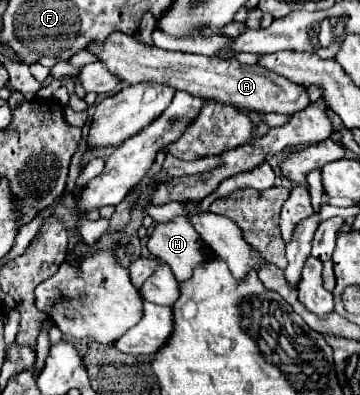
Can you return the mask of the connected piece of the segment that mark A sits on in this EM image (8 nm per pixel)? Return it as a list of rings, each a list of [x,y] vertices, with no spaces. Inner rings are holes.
[[[114,33],[108,37],[104,45],[96,43],[90,45],[88,51],[96,53],[98,59],[122,79],[124,85],[136,83],[164,83],[178,91],[186,91],[196,97],[214,99],[222,103],[232,103],[238,109],[252,109],[258,113],[282,113],[294,115],[306,105],[310,105],[308,93],[302,85],[288,81],[274,71],[262,69],[260,65],[242,65],[236,59],[218,59],[218,57],[204,57],[204,55],[186,55],[180,51],[164,51],[158,47],[148,47],[136,37]]]

